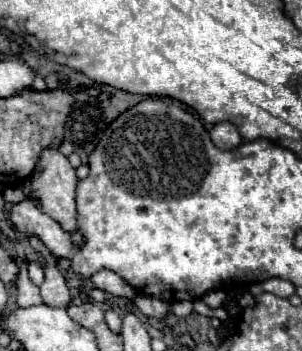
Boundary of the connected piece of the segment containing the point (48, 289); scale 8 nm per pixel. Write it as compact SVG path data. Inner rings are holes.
M30 235L28 239L30 239L30 245L44 257L44 263L46 263L46 281L40 285L42 301L50 307L68 307L71 297L65 295L65 292L70 291L58 269L58 261L52 257L52 253L44 247L44 243L36 235Z

